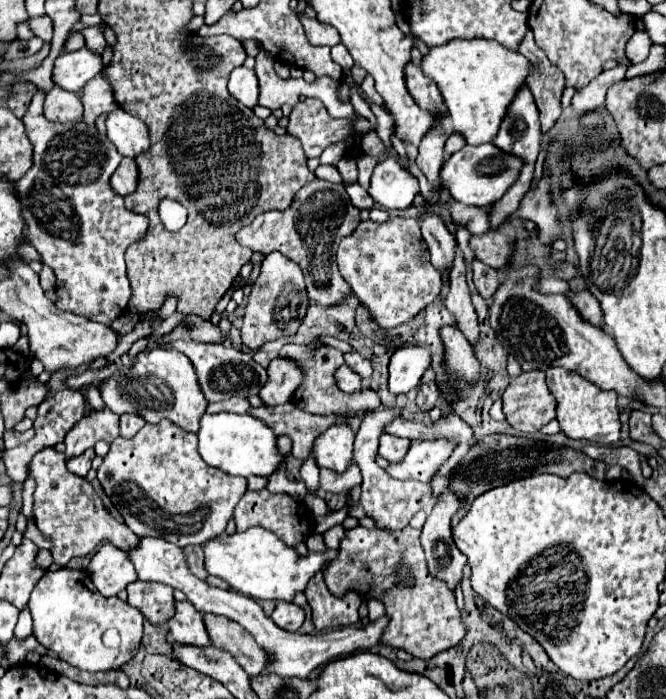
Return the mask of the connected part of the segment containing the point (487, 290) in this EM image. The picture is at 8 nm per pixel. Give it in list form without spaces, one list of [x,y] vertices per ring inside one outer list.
[[[475,260],[473,262],[473,284],[477,288],[477,292],[487,300],[495,294],[495,288],[499,286],[499,280],[497,280],[497,270],[493,268],[487,268],[483,262]]]

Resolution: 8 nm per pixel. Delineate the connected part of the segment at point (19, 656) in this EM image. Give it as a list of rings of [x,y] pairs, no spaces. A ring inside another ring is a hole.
[[[31,636],[29,640],[25,640],[25,642],[13,638],[13,640],[9,642],[9,646],[7,646],[7,656],[9,656],[9,660],[11,660],[11,666],[17,664],[17,662],[23,662],[25,656],[27,656],[27,652],[33,652],[33,650],[37,650],[42,656],[47,654],[47,649],[39,646],[39,642],[37,642],[33,636]]]

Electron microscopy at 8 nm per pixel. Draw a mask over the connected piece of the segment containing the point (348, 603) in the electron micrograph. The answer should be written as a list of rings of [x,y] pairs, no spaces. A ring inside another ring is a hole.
[[[321,572],[309,580],[305,596],[313,610],[313,624],[317,630],[351,626],[351,624],[359,622],[357,610],[361,606],[361,598],[355,592],[345,594],[345,598],[335,598],[327,590]]]

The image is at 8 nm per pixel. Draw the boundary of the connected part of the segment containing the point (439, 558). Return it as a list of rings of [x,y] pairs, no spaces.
[[[447,490],[445,494],[441,494],[441,498],[435,502],[431,514],[427,516],[427,522],[423,526],[423,532],[421,532],[421,546],[425,550],[425,556],[427,556],[427,566],[429,566],[429,572],[431,576],[437,576],[437,580],[443,580],[447,584],[447,588],[457,588],[457,584],[461,582],[461,570],[463,566],[467,564],[467,558],[459,552],[459,548],[455,548],[455,542],[451,538],[451,518],[453,514],[463,508],[465,502],[461,498],[457,498],[451,490]]]

